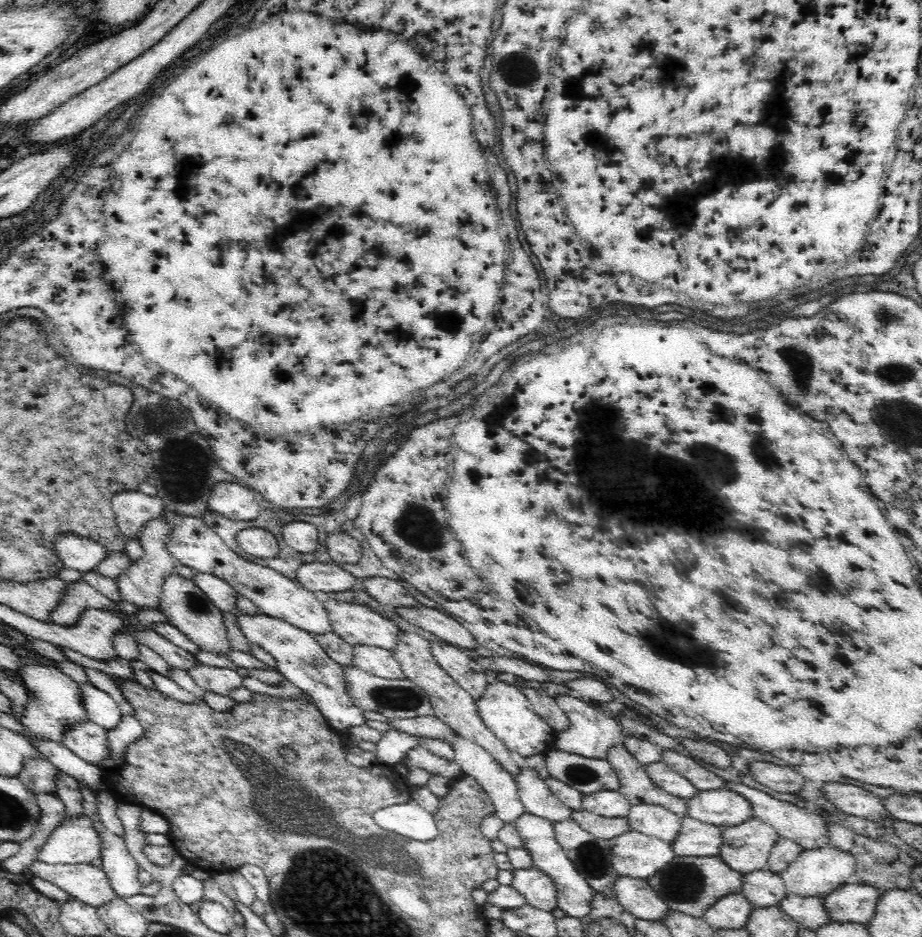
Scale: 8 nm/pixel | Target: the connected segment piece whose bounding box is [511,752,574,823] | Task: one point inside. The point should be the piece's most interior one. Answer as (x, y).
(537, 798)

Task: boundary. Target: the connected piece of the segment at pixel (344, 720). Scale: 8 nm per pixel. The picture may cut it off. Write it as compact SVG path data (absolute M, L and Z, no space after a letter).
M234 612L234 615L236 615L236 625L246 640L268 651L268 654L275 658L277 672L305 692L332 729L343 732L346 728L360 726L367 721L363 710L351 701L345 685L343 667L326 655L311 633L260 612L254 614Z

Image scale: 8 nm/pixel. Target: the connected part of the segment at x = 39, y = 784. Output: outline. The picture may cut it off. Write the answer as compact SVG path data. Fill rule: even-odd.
M44 757L24 758L22 760L23 770L18 775L21 781L36 795L36 792L56 792L54 777L57 776L57 769Z

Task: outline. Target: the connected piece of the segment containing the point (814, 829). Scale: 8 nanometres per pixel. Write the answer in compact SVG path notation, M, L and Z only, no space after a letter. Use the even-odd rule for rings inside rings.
M733 784L731 790L741 794L751 802L754 814L766 824L769 824L782 838L794 841L802 847L802 850L817 849L828 847L829 844L829 830L827 822L818 814L808 812L799 806L782 802L765 792L746 787L744 785Z

